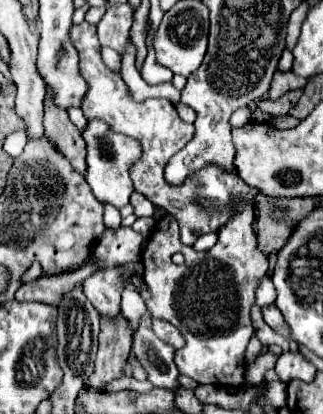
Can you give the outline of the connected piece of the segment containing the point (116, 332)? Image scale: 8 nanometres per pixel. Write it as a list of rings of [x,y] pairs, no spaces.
[[[124,316],[116,318],[116,326],[112,322],[104,322],[100,318],[100,346],[98,346],[98,358],[94,374],[86,380],[86,390],[102,392],[102,388],[112,382],[114,378],[120,378],[124,374],[126,358],[130,354],[132,346],[132,332]]]

